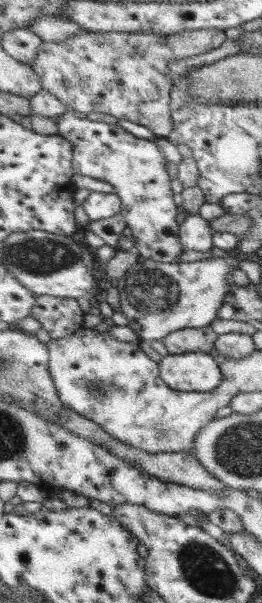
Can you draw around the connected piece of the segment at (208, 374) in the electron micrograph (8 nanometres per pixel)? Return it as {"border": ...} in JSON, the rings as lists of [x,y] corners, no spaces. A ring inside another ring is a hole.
{"border":[[[212,353],[172,354],[160,361],[164,381],[175,390],[194,394],[212,392],[223,385],[223,367]]]}

